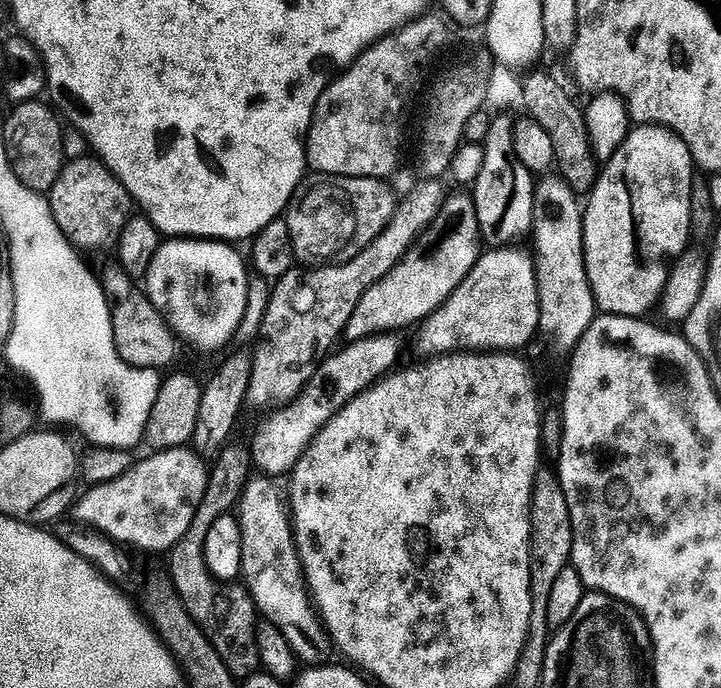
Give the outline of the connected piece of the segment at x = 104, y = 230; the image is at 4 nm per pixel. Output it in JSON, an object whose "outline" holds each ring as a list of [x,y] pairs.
{"outline":[[[91,159],[71,161],[60,173],[50,193],[52,219],[63,230],[73,248],[85,253],[104,248],[108,243],[111,245],[130,219],[128,191],[99,159]]]}

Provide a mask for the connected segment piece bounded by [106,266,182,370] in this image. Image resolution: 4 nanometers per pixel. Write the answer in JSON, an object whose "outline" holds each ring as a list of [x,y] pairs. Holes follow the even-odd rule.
{"outline":[[[112,266],[108,272],[108,280],[106,292],[115,301],[112,310],[112,330],[117,354],[132,368],[165,370],[164,368],[170,367],[180,356],[180,337],[173,332],[162,313],[149,302],[147,295],[140,293],[139,296],[138,293],[132,292],[132,286],[122,280],[119,267]],[[115,299],[120,301],[117,302]]]}

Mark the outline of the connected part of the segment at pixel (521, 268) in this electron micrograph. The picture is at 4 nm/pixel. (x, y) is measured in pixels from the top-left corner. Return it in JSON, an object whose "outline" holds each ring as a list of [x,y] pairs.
{"outline":[[[496,246],[491,249],[493,252],[485,251],[477,260],[476,265],[470,270],[470,274],[466,274],[466,278],[454,290],[454,294],[450,294],[450,298],[441,306],[438,311],[433,312],[423,324],[419,327],[420,333],[416,336],[416,352],[420,358],[435,358],[438,356],[446,356],[453,352],[506,352],[515,353],[516,348],[524,348],[532,339],[537,339],[538,329],[540,327],[540,303],[538,302],[538,282],[536,281],[536,261],[531,255],[528,256],[524,252],[519,252],[516,246]]]}

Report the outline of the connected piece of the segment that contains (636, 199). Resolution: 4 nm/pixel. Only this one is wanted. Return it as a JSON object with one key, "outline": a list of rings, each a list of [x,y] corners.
{"outline":[[[642,124],[629,131],[620,147],[620,154],[624,156],[624,180],[630,192],[637,252],[647,261],[676,259],[687,249],[690,240],[684,225],[693,225],[694,222],[692,180],[696,170],[689,148],[671,131],[657,125]]]}

